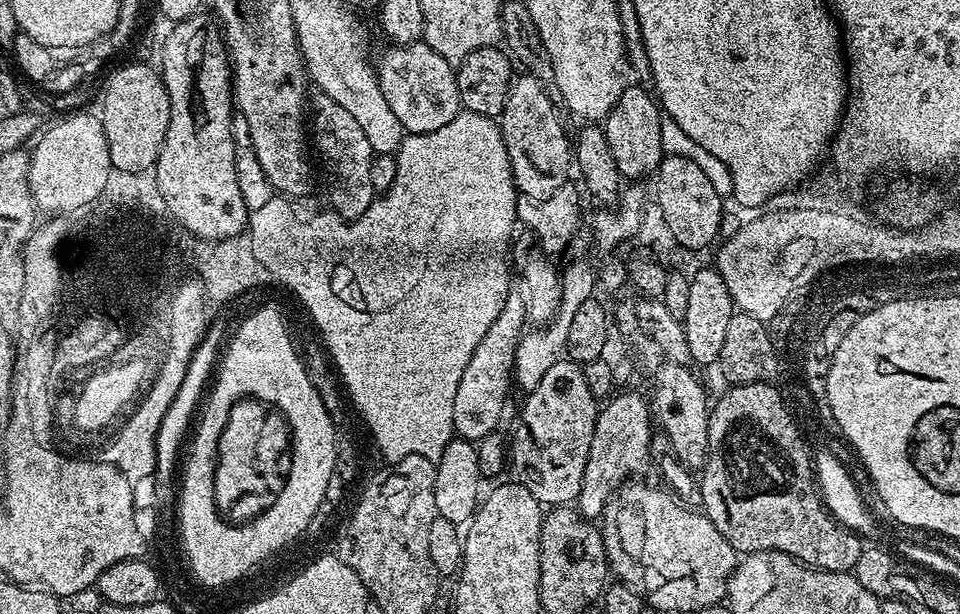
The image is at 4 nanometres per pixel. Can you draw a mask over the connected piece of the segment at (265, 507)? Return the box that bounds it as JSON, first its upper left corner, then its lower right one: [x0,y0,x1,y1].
[212,392,296,528]

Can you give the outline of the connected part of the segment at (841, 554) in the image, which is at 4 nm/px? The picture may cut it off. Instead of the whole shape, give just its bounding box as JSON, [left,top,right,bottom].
[699,382,865,572]

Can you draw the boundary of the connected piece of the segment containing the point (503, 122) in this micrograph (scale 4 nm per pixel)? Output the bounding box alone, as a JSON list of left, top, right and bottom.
[498,75,574,200]

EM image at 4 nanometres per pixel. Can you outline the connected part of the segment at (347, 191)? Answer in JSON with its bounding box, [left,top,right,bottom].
[308,90,376,222]

